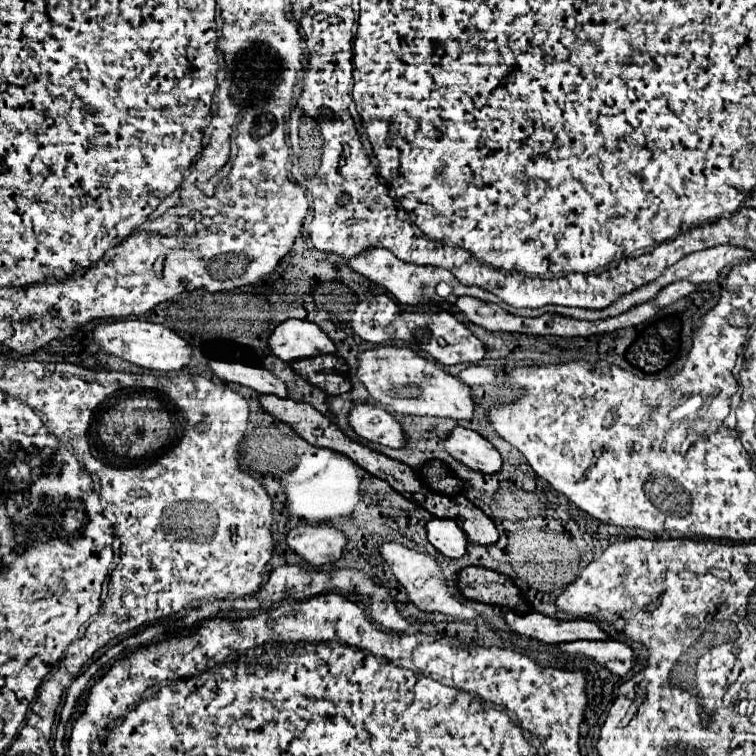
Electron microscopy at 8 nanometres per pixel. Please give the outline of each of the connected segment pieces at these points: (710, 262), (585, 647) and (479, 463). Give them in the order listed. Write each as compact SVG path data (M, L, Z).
M717 246L717 248L693 252L685 258L681 258L681 262L669 266L661 274L661 278L657 278L657 282L649 282L649 286L639 286L629 296L633 296L635 304L639 304L639 302L651 300L657 294L657 290L661 290L663 286L667 286L675 280L687 280L693 284L713 282L725 266L749 260L753 256L755 256L753 252L749 252L745 248L737 248L737 246Z
M575 640L557 644L557 648L567 654L587 656L617 676L625 676L635 660L633 650L627 644L615 640Z
M455 426L445 438L445 450L463 466L485 474L495 474L501 468L501 454L479 432Z

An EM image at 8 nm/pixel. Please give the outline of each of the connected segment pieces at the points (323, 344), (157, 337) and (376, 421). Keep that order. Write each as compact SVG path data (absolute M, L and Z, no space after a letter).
M285 320L277 324L267 338L267 346L273 356L285 362L335 352L335 344L327 338L327 334L307 320Z
M115 320L115 322L103 322L93 328L93 340L111 356L123 358L131 364L137 364L147 370L155 372L171 372L171 370L181 370L183 366L189 364L191 358L191 348L189 344L177 336L173 330L153 324L147 320Z
M357 404L349 412L347 422L349 422L351 430L367 442L383 444L389 448L401 448L405 444L401 424L387 410L383 410L379 406Z

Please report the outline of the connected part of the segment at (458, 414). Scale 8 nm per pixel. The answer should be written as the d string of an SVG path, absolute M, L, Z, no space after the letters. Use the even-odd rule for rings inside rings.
M375 346L369 350L359 352L357 356L357 378L363 382L367 392L373 400L377 400L383 408L389 408L399 414L413 414L413 416L445 416L445 418L457 418L457 420L469 420L473 414L473 400L471 400L471 388L457 380L455 376L447 374L443 368L439 368L435 362L425 360L415 350L407 346ZM415 384L421 394L413 398L399 398L393 396L395 390Z

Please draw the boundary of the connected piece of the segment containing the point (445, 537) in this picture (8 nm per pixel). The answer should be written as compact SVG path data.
M433 518L425 524L427 540L435 546L437 552L445 554L447 558L461 558L467 552L467 538L463 530L453 520L439 520Z

